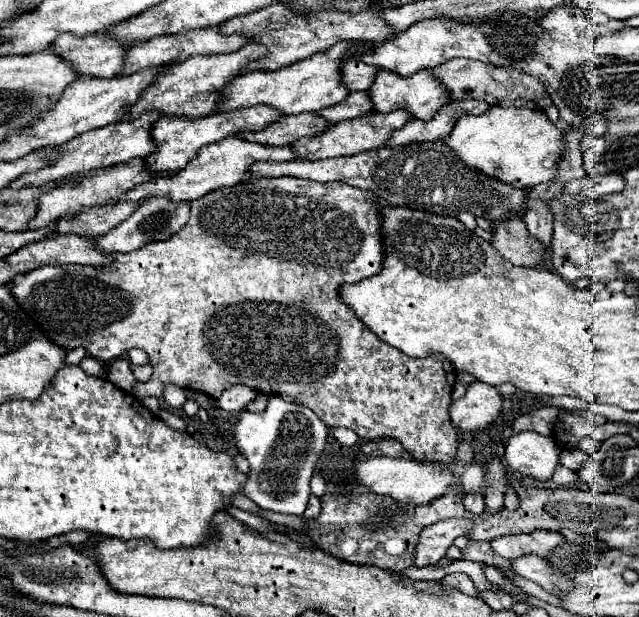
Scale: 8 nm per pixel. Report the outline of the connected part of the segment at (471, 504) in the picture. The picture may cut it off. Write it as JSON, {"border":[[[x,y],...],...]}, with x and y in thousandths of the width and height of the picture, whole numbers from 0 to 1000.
{"border":[[[729,799],[729,806],[725,809],[725,817],[729,827],[736,828],[737,831],[751,835],[756,830],[756,817],[761,815],[754,799],[751,799],[751,802],[748,802],[748,799],[736,799],[736,802]]]}

